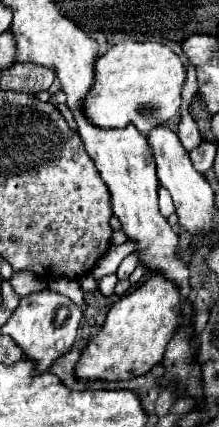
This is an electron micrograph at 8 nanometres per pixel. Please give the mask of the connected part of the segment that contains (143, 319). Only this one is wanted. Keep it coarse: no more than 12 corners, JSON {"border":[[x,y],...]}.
{"border":[[161,275],[113,303],[75,365],[81,381],[149,373],[181,323]]}

